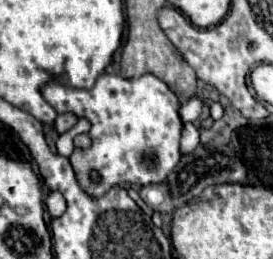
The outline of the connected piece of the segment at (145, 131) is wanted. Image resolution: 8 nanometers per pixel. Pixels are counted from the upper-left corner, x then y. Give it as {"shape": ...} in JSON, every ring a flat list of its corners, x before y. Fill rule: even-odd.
{"shape":[[103,74,91,90,65,88,57,80,51,80,41,88,41,94,57,110,57,114,73,112,91,122,91,148,75,150,71,154,71,164,77,172,79,184,91,196,101,196,117,184,139,188,145,184,163,182,181,160,179,138,183,122,177,114,179,100,171,94,167,84,153,74,143,74,137,80,127,80,117,74],[147,156,151,156,151,162,159,164,145,164],[93,170,99,172,101,180,91,178]]}

